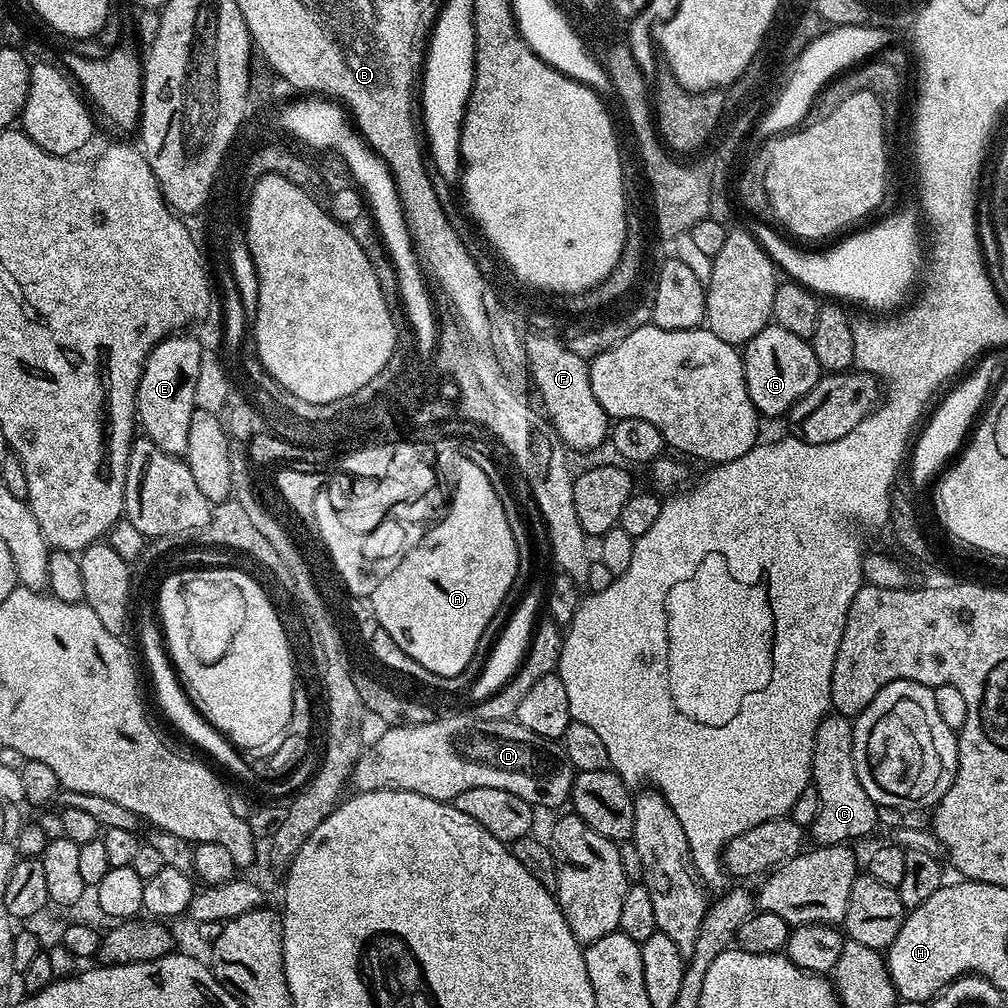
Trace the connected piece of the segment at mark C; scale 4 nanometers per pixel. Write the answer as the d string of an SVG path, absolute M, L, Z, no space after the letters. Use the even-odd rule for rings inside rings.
M829 714L818 726L814 738L814 754L812 755L811 787L818 790L818 799L822 806L818 810L818 818L814 818L810 829L817 845L848 844L852 840L860 840L878 828L877 804L862 790L862 782L858 782L858 770L854 766L854 742L852 741L853 721L839 714Z

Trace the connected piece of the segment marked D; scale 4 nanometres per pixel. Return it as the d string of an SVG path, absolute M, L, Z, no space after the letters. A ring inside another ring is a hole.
M444 716L433 718L425 724L402 724L390 726L382 738L371 746L372 752L365 751L356 770L352 774L351 783L356 784L355 791L375 792L382 788L392 788L395 792L413 792L426 798L455 801L462 790L470 790L474 786L494 786L498 790L510 790L510 794L518 794L528 804L563 809L569 803L572 794L572 777L574 769L570 758L564 752L563 743L547 740L534 730L526 730L526 726L510 720L481 720L472 716Z

